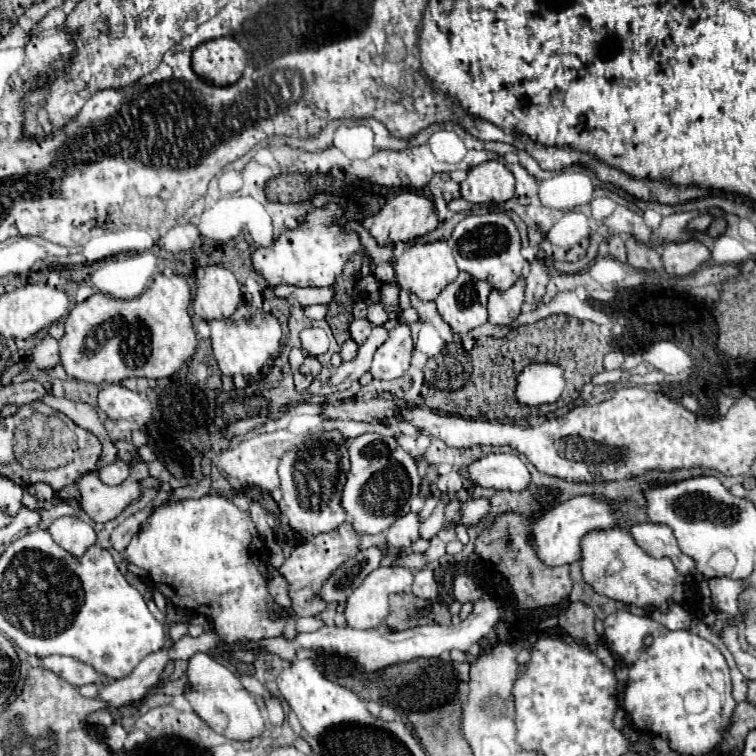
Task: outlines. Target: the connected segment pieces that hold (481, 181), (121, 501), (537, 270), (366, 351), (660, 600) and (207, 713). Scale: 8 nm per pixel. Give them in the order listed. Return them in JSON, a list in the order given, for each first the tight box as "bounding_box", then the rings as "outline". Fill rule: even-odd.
[{"bounding_box":[459,162,515,204],"outline":[[[483,162],[467,172],[467,178],[459,184],[461,198],[473,204],[507,202],[515,190],[513,174],[501,162]]]},{"bounding_box":[79,472,141,522],"outline":[[[95,472],[79,478],[81,506],[95,522],[109,522],[121,514],[133,500],[141,496],[141,484],[125,480],[117,486],[107,486]]]},{"bounding_box":[525,260,549,302],"outline":[[[535,260],[529,264],[529,274],[525,278],[525,300],[527,302],[541,302],[545,296],[545,286],[549,282],[547,266],[543,260]]]},{"bounding_box":[305,326,387,396],"outline":[[[377,326],[371,330],[369,338],[359,346],[357,350],[357,356],[351,360],[351,362],[343,362],[335,374],[327,380],[327,382],[321,382],[321,380],[313,380],[311,386],[305,390],[305,396],[315,396],[315,394],[321,394],[321,396],[327,396],[327,394],[333,394],[333,392],[343,392],[351,386],[353,380],[359,380],[371,366],[371,356],[375,354],[375,350],[387,340],[387,330]]]},{"bounding_box":[581,530,699,610],"outline":[[[607,530],[607,534],[587,534],[581,546],[583,578],[595,592],[609,596],[613,600],[633,604],[633,606],[659,606],[665,608],[669,600],[685,604],[685,608],[699,610],[699,600],[687,600],[685,592],[689,590],[689,580],[677,574],[669,558],[651,558],[645,554],[625,530]]]},{"bounding_box":[185,652,265,742],"outline":[[[199,652],[189,660],[187,680],[189,680],[189,688],[185,692],[185,698],[199,714],[199,718],[205,720],[217,734],[223,734],[225,738],[237,742],[249,742],[263,734],[265,720],[253,696],[241,686],[239,678],[229,668],[215,662],[209,654]]]}]

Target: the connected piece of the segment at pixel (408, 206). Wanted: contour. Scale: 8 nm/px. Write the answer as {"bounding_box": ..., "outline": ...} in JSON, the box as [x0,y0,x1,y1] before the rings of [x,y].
{"bounding_box":[369,190,439,246],"outline":[[[405,190],[397,196],[393,196],[391,200],[387,200],[387,204],[381,208],[381,212],[373,218],[373,226],[369,232],[379,246],[395,246],[399,242],[411,242],[419,236],[425,236],[427,232],[435,230],[437,226],[439,226],[439,220],[437,220],[433,202],[419,192]]]}

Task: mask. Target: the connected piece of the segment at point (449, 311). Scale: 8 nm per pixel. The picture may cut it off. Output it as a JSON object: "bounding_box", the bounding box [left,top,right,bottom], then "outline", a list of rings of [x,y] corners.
{"bounding_box":[435,274,491,334],"outline":[[[459,274],[435,300],[439,316],[455,334],[465,334],[487,322],[487,296],[491,286],[469,274]]]}

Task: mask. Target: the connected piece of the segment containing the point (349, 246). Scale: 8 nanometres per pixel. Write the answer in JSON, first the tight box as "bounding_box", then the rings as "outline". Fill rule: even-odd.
{"bounding_box":[251,204,359,286],"outline":[[[337,204],[313,210],[305,220],[299,222],[297,230],[287,230],[273,242],[273,246],[257,248],[251,254],[255,270],[271,286],[333,286],[335,280],[341,276],[341,270],[349,256],[359,252],[357,234],[345,234],[339,226],[341,214],[343,208]]]}

